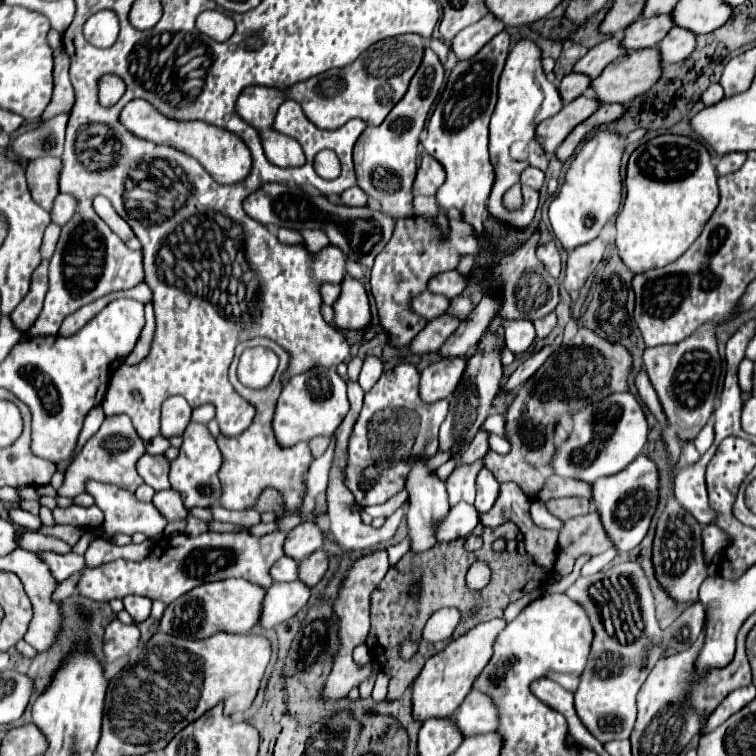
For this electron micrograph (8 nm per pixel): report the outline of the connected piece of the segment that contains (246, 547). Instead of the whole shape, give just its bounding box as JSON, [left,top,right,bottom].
[40,531,284,605]

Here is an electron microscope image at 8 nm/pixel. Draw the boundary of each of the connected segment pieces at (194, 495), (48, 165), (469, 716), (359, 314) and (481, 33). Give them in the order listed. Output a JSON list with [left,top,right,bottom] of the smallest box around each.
[[170,423,222,507],[26,157,60,211],[454,691,498,737],[332,275,370,329],[452,13,504,59]]

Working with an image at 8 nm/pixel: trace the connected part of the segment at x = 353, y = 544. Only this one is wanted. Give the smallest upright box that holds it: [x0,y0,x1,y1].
[328,379,404,549]

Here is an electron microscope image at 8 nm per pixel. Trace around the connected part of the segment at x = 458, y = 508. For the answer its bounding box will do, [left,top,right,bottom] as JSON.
[434,503,478,543]

